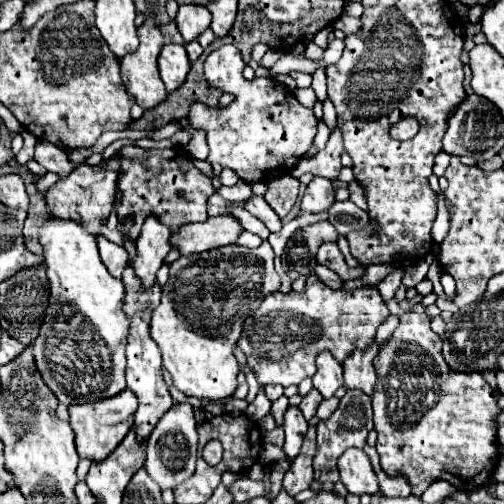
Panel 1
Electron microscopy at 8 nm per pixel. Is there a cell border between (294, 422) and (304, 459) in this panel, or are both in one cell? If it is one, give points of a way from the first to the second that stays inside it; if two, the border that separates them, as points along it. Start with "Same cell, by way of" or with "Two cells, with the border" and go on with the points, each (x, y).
Two cells, with the border (287, 465), (290, 465), (297, 458), (297, 455), (299, 455), (301, 447), (303, 446), (306, 437), (306, 432), (310, 427)

